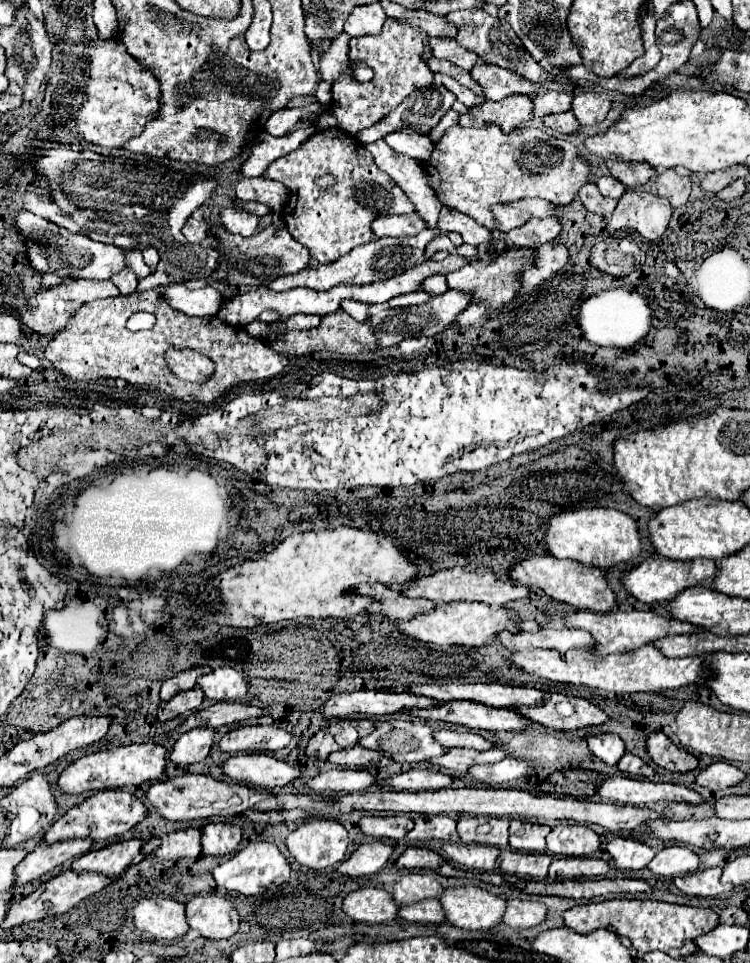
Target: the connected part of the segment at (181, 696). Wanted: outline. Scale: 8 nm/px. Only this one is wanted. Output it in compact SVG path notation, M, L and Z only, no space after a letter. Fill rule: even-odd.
M197 685L195 689L179 691L173 699L169 699L169 701L161 701L161 703L159 703L157 719L159 719L159 721L175 719L177 715L183 715L183 713L187 713L187 711L195 711L195 709L199 709L201 703L203 703L203 691L201 691L199 685Z

